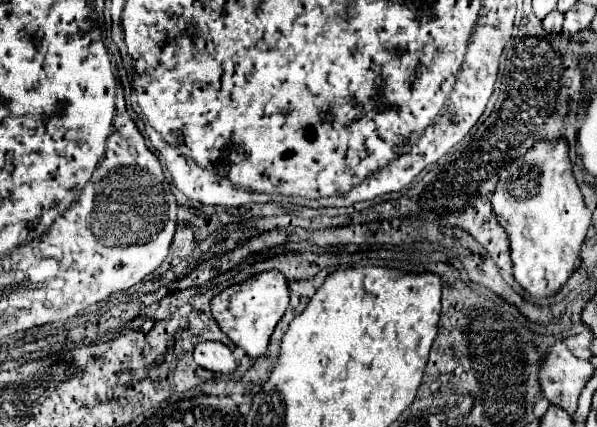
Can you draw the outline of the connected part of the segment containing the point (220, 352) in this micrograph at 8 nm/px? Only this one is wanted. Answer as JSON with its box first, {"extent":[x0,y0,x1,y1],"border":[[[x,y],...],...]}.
{"extent":[194,341,238,375],"border":[[[200,341],[194,345],[194,361],[214,373],[230,375],[236,371],[238,363],[234,361],[232,351],[220,341]]]}

